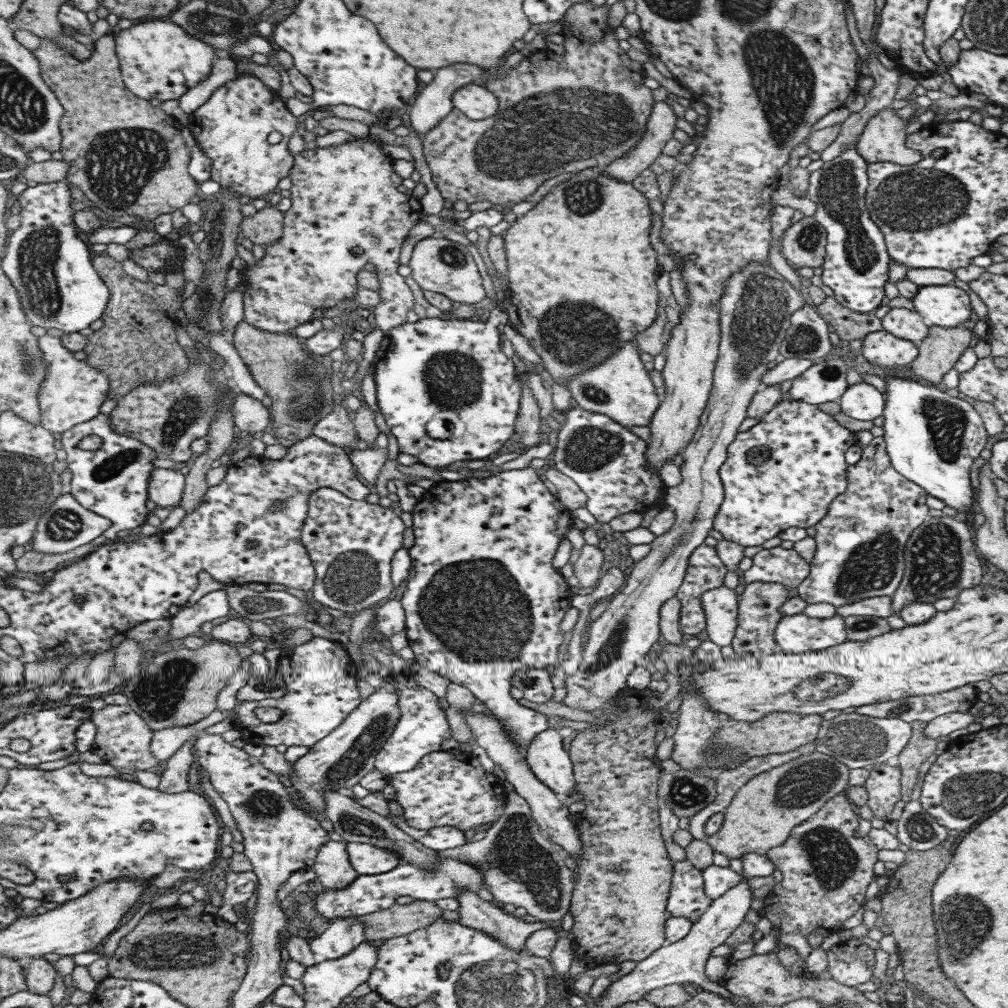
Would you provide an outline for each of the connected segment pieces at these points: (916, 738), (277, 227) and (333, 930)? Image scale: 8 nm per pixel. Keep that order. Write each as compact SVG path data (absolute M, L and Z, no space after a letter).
M913 721L909 724L911 738L905 744L905 748L892 760L900 772L900 800L904 803L910 801L909 796L917 784L917 768L925 762L926 758L929 758L937 746L935 739L923 736L925 722Z
M266 206L255 214L242 219L240 238L248 238L253 245L264 248L281 237L283 214L273 206Z
M349 916L332 919L331 924L320 935L307 943L317 960L333 960L345 956L364 941L363 923Z

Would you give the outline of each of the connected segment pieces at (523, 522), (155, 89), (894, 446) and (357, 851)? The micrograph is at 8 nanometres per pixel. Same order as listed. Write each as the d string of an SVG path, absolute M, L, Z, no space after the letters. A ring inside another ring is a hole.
M529 464L526 468L522 470L505 470L505 472L495 473L495 475L491 475L489 477L485 477L482 479L477 479L474 477L467 477L457 481L445 481L441 479L440 481L433 483L427 490L423 491L423 494L416 499L413 508L410 510L410 514L412 516L412 532L414 536L413 544L410 548L408 548L408 555L410 556L410 570L408 571L408 575L406 578L407 583L405 584L406 588L405 591L401 594L401 598L399 598L399 602L401 603L402 609L404 610L404 629L405 629L405 636L407 638L407 644L409 648L411 648L411 652L414 654L414 666L416 667L424 667L435 674L439 674L439 676L445 677L447 680L451 681L451 683L457 684L458 686L467 688L468 692L471 692L471 695L476 699L477 702L480 702L489 710L491 716L498 720L497 724L505 730L505 734L507 734L507 738L513 742L513 746L517 746L517 750L522 753L522 759L524 760L524 753L527 752L527 748L529 748L529 742L533 740L535 736L539 732L545 731L547 727L547 718L543 714L538 714L529 708L525 708L520 706L516 700L509 695L509 688L510 688L510 680L517 671L525 671L527 668L529 669L544 669L545 666L549 665L556 665L557 661L559 660L560 654L557 652L557 646L563 642L563 633L559 631L558 626L559 622L563 618L563 614L565 611L570 608L570 594L567 591L569 586L565 583L565 579L561 576L559 571L551 565L551 558L553 558L553 554L557 546L559 546L559 540L561 540L562 536L567 534L567 531L572 527L572 517L570 515L570 511L568 511L559 500L556 499L556 496L553 496L549 493L549 490L543 485L544 479L542 479L541 474L539 471L533 470L529 467Z
M151 20L133 22L127 29L116 30L114 32L114 53L118 60L118 69L124 85L129 92L132 92L139 99L151 100L175 100L187 90L197 86L201 80L210 73L212 62L220 54L205 46L201 40L187 36L177 24L171 24L169 20Z
M886 375L884 381L881 428L890 466L927 494L955 508L958 515L973 514L977 510L969 466L979 457L988 436L973 405L919 380Z
M348 842L345 845L349 862L358 875L389 872L400 863L398 854L389 849L358 842Z

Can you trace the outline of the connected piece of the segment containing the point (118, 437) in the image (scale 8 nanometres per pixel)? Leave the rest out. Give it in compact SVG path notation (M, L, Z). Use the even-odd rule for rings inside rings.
M97 413L87 422L74 424L62 432L58 439L65 451L67 468L71 472L69 494L83 507L110 520L109 528L102 535L108 542L115 540L119 530L138 530L146 522L149 511L145 509L148 499L146 486L149 472L155 470L152 461L156 454L141 441L112 430L108 415ZM85 434L101 438L97 450L81 450L78 442Z

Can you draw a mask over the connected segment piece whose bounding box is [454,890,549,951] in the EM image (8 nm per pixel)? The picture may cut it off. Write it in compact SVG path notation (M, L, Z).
M462 890L458 892L458 895L454 898L458 902L458 918L457 924L465 925L467 928L475 928L492 936L495 941L505 945L507 949L513 951L519 951L523 949L526 938L536 930L547 928L549 921L533 921L532 923L525 923L524 921L517 919L513 914L506 913L496 903L492 902L484 894L476 894L470 890Z

